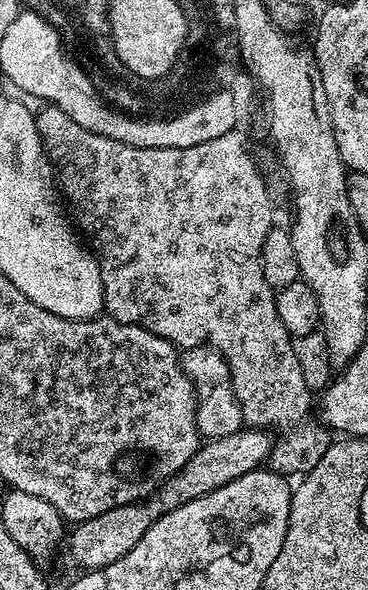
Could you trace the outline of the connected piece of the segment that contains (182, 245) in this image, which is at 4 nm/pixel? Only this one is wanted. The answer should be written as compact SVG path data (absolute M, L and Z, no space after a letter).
M46 104L44 109L36 113L37 130L39 139L45 148L45 154L49 157L49 164L53 167L56 184L59 186L60 196L75 222L76 228L85 232L84 240L88 248L97 259L97 266L103 279L103 291L105 292L104 312L128 325L138 325L163 339L167 339L178 350L190 349L196 345L207 345L229 364L229 370L233 376L233 390L235 399L241 408L241 420L248 428L264 429L281 432L273 443L273 450L269 452L268 468L274 473L290 475L304 475L311 471L327 455L327 447L331 443L331 433L320 420L313 419L309 422L309 412L315 409L314 390L307 387L303 380L303 367L299 367L299 359L293 350L293 337L283 327L277 310L275 291L263 279L263 267L261 266L261 252L263 251L263 239L267 239L267 231L275 227L273 221L273 205L269 202L269 189L253 162L253 153L249 150L249 141L241 134L240 128L227 131L227 135L219 135L216 139L207 139L207 143L195 143L195 147L131 147L127 143L119 143L119 139L107 139L107 135L95 135L87 131L87 127L79 127L75 119L63 115L57 105Z

